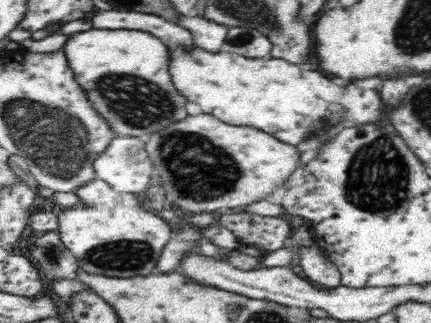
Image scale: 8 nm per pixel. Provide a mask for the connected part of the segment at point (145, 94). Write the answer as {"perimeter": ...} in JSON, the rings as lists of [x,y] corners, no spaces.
{"perimeter":[[[92,28],[75,34],[66,42],[64,49],[67,50],[68,61],[71,62],[80,85],[84,86],[84,89],[91,95],[92,103],[112,125],[116,134],[146,139],[152,132],[160,132],[162,128],[188,118],[188,110],[186,110],[188,98],[174,86],[175,82],[172,81],[170,46],[158,36],[142,30]]]}

